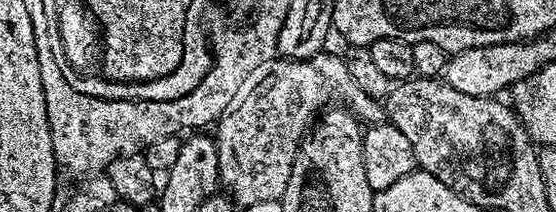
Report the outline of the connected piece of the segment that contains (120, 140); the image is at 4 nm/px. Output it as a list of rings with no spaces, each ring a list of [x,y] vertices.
[[[59,65],[44,67],[42,93],[46,93],[46,117],[50,125],[50,141],[56,166],[72,175],[95,176],[109,167],[114,159],[135,155],[162,137],[180,135],[193,129],[215,124],[224,103],[96,103],[96,99],[80,93],[67,84]]]

